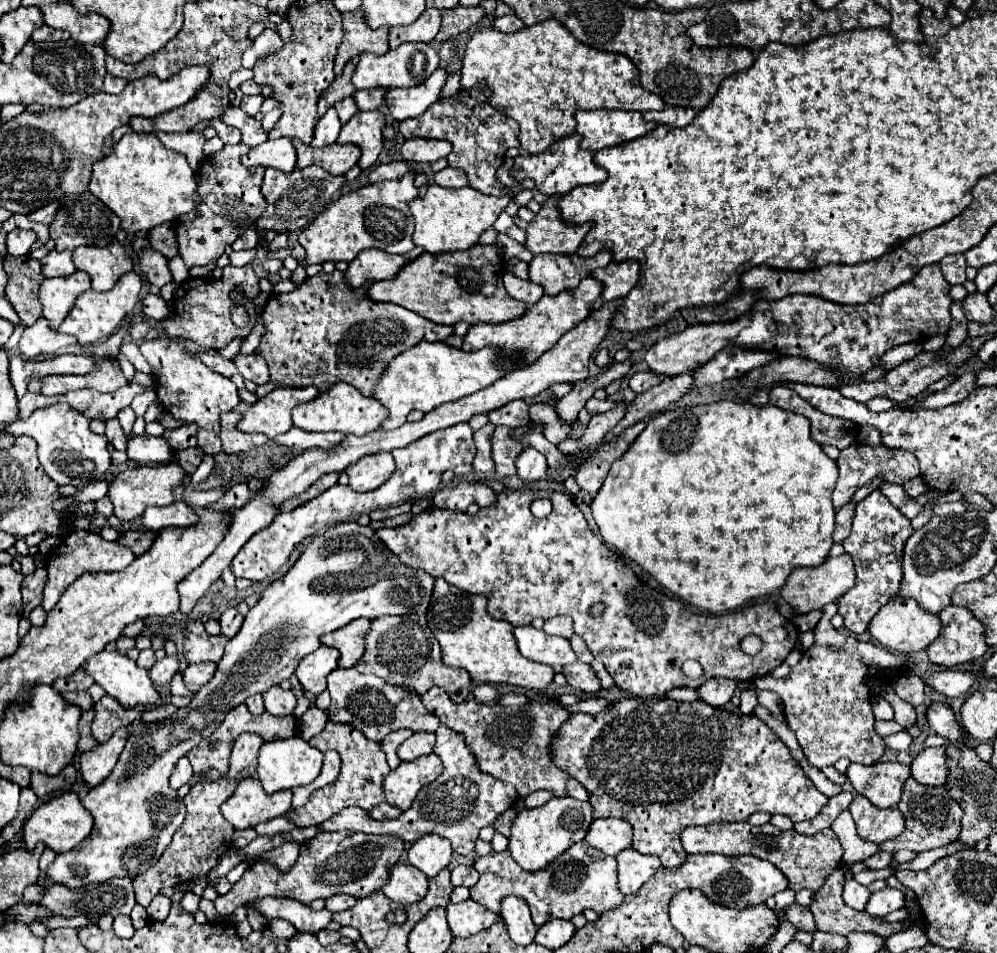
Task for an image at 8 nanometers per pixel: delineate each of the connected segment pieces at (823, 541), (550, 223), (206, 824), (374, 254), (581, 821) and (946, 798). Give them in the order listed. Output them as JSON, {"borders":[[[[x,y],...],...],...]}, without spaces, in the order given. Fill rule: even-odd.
{"borders":[[[[716,401],[710,405],[672,407],[666,413],[658,413],[656,417],[652,417],[646,429],[628,447],[628,451],[612,463],[610,473],[604,479],[604,485],[596,493],[590,507],[596,519],[598,531],[608,545],[612,545],[620,553],[636,561],[644,571],[648,571],[658,583],[662,583],[668,591],[672,591],[680,599],[688,601],[700,611],[720,615],[720,613],[726,613],[726,611],[732,611],[744,605],[750,599],[764,597],[768,593],[778,591],[786,583],[794,567],[816,567],[826,561],[830,547],[834,543],[832,541],[832,531],[834,531],[832,491],[836,485],[836,477],[838,477],[836,461],[832,461],[822,451],[822,445],[812,439],[810,421],[806,421],[806,417],[792,413],[792,411],[784,411],[770,403],[758,407],[748,401],[742,401],[742,403]]],[[[548,197],[548,199],[542,203],[540,211],[536,213],[536,217],[534,217],[534,219],[528,223],[528,227],[526,227],[526,243],[524,243],[524,247],[526,247],[532,255],[540,255],[540,253],[572,255],[572,253],[578,249],[578,245],[582,243],[584,233],[590,229],[590,223],[586,223],[586,225],[582,225],[582,227],[570,227],[570,225],[566,225],[564,221],[560,221],[560,213],[558,213],[556,203],[558,203],[558,197]]],[[[218,781],[218,783],[196,783],[190,789],[190,793],[184,797],[184,805],[186,805],[184,825],[174,835],[162,861],[158,861],[158,865],[150,867],[146,873],[138,875],[132,881],[138,905],[148,907],[154,895],[158,895],[164,887],[174,887],[178,883],[188,883],[188,881],[194,881],[196,877],[206,875],[218,863],[218,859],[232,847],[234,827],[222,817],[220,805],[234,793],[236,785],[238,783]]],[[[414,247],[412,251],[404,253],[404,255],[390,255],[384,253],[382,249],[364,249],[362,253],[358,253],[358,257],[354,261],[350,261],[348,271],[346,271],[346,283],[354,289],[366,285],[366,281],[382,281],[382,279],[390,279],[394,277],[394,273],[398,273],[400,267],[404,267],[406,263],[410,263],[412,259],[416,259],[418,255],[422,255],[424,249]]],[[[554,797],[546,805],[536,809],[522,809],[512,823],[510,831],[510,853],[514,861],[526,871],[538,871],[560,853],[564,853],[576,841],[586,837],[586,831],[592,823],[592,805],[586,801],[576,801],[572,797]]],[[[908,777],[908,781],[904,783],[902,797],[898,801],[898,809],[904,813],[906,829],[896,839],[882,843],[880,845],[882,851],[896,853],[900,849],[910,849],[910,851],[920,853],[920,851],[926,851],[926,849],[944,847],[944,845],[956,841],[958,835],[960,835],[960,821],[962,821],[964,811],[958,805],[958,801],[948,795],[948,789],[944,785],[928,787],[928,785],[918,783],[914,777]]]]}

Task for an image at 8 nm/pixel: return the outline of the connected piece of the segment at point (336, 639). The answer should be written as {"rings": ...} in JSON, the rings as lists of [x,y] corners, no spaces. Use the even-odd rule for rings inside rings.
{"rings":[[[352,621],[350,625],[336,629],[334,633],[322,635],[322,645],[336,647],[340,651],[338,667],[348,669],[360,661],[364,653],[364,635],[368,627],[370,627],[370,621]]]}

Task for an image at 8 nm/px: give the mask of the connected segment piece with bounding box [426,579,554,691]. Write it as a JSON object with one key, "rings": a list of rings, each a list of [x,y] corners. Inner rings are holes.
{"rings":[[[442,579],[434,581],[434,593],[428,607],[428,627],[440,643],[442,663],[466,669],[474,681],[480,683],[506,683],[518,685],[526,689],[546,689],[554,677],[554,669],[550,665],[534,663],[520,655],[512,625],[504,621],[494,621],[486,611],[486,597],[466,593]]]}

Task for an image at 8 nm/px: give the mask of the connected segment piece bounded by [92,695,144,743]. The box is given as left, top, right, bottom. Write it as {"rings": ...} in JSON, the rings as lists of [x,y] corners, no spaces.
{"rings":[[[104,695],[96,705],[94,705],[94,721],[92,721],[92,737],[98,743],[104,743],[110,739],[110,735],[120,729],[120,727],[128,727],[132,725],[136,719],[140,719],[140,713],[144,711],[142,705],[134,707],[134,709],[126,709],[122,707],[116,699],[112,699],[110,695]]]}

